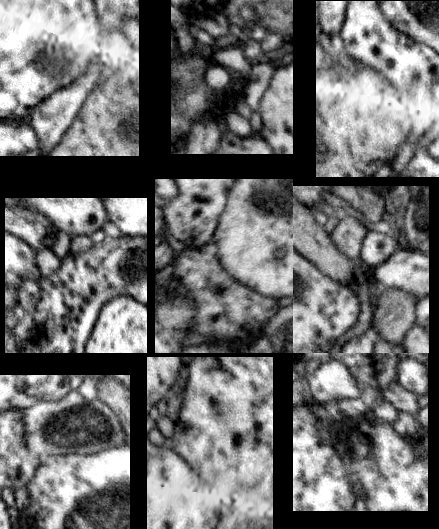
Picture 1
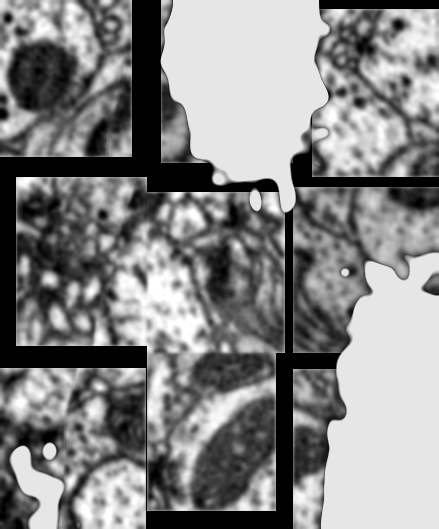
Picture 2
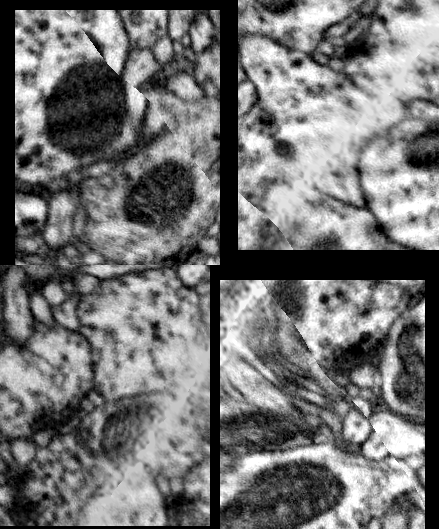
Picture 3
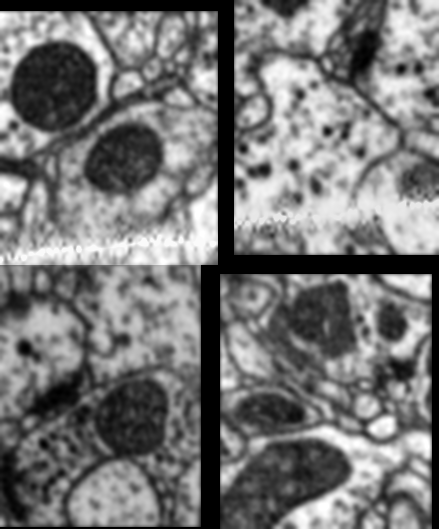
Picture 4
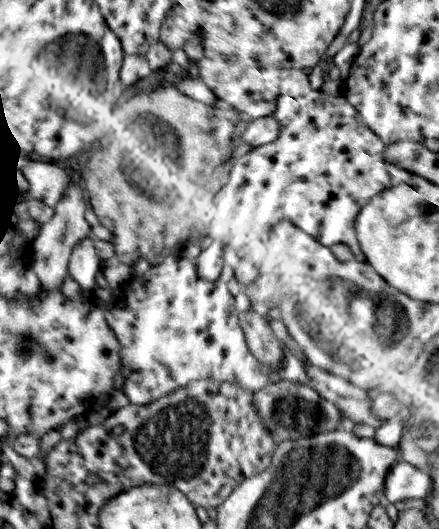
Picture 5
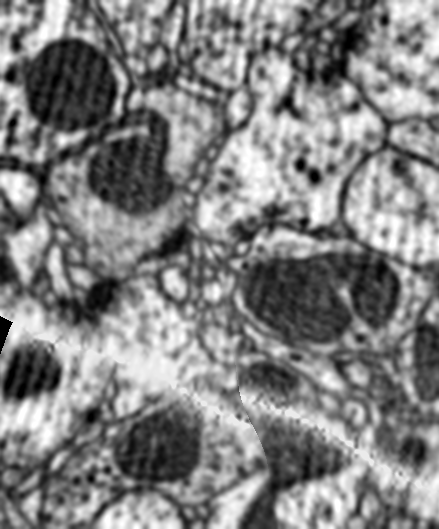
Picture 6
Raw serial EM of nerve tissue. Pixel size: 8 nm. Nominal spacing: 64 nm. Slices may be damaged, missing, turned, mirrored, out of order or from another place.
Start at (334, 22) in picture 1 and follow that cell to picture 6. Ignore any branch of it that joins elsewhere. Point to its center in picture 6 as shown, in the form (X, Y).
(173, 28)

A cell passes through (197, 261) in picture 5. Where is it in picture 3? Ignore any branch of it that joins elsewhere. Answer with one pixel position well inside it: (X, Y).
(193, 268)

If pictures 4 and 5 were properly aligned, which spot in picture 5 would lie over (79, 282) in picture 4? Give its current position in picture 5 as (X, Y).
(112, 299)

